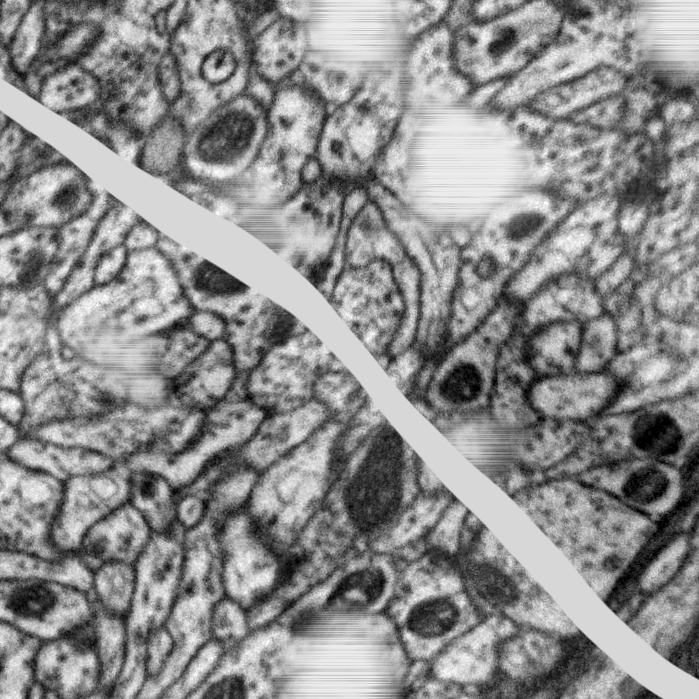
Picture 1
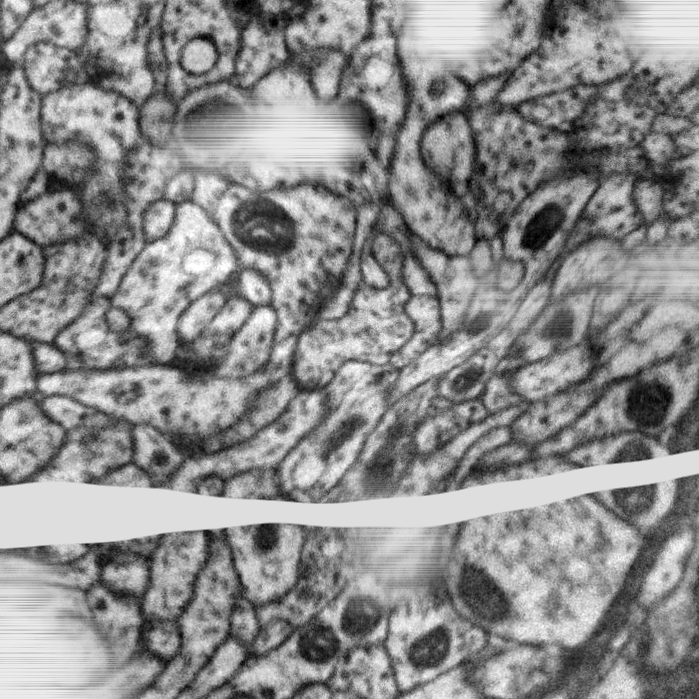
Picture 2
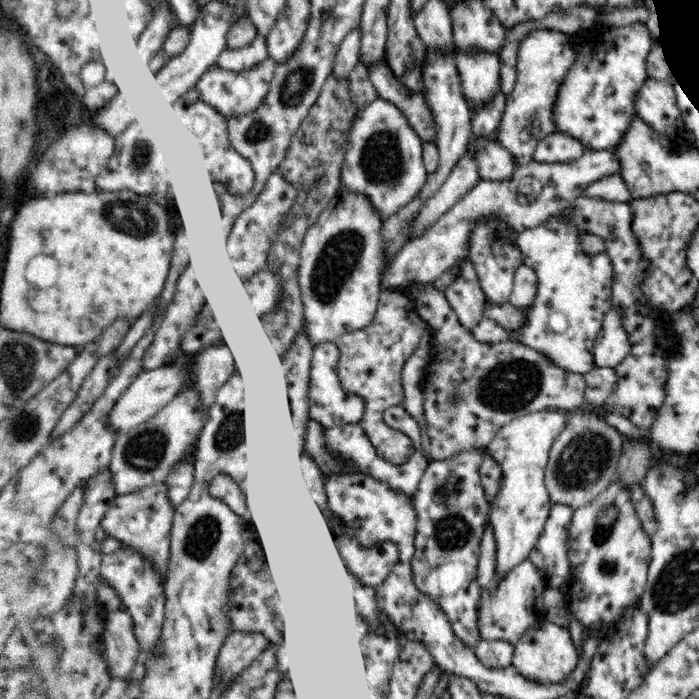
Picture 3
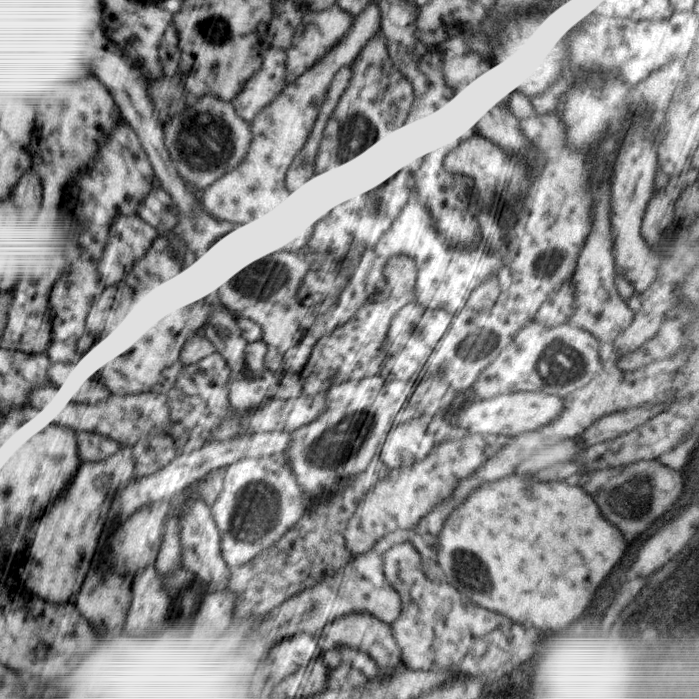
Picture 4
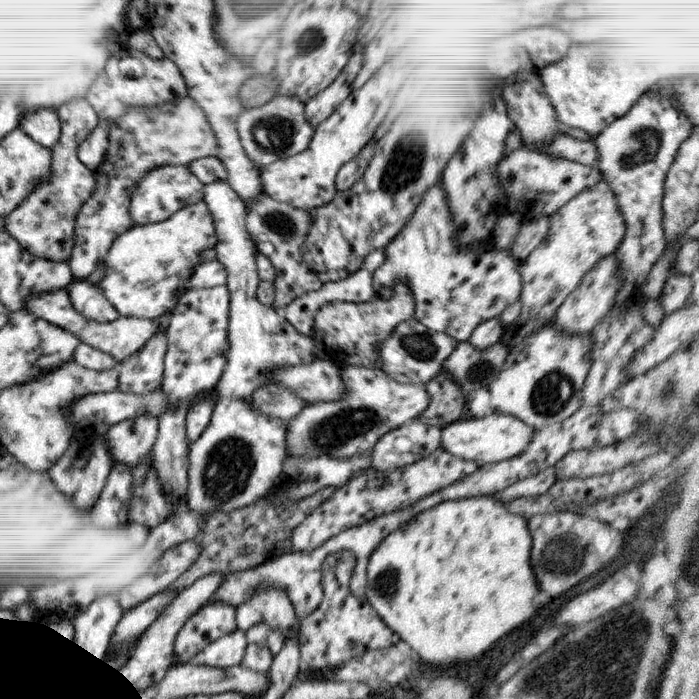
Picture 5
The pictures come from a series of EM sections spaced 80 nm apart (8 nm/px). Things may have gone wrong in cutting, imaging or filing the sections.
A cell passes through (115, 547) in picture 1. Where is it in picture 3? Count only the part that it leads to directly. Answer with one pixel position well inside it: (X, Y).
(483, 122)

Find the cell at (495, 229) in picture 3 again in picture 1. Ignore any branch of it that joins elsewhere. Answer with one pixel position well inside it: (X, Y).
(188, 346)

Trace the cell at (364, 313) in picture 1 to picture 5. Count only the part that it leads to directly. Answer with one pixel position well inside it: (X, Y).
(346, 336)

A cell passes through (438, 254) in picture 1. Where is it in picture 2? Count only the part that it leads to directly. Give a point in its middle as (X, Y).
(458, 289)

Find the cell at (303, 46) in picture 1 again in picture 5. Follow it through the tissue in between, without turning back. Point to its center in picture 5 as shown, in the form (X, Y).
(329, 100)

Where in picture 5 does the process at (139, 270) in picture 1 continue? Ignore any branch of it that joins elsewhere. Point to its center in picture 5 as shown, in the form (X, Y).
(149, 266)

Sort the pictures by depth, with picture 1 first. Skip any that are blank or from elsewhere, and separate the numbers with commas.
1, 2, 3, 4, 5

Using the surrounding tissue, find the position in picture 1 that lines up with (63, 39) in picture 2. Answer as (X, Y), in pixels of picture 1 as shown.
(85, 56)

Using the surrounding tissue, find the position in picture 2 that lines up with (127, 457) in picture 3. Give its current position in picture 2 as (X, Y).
(575, 322)

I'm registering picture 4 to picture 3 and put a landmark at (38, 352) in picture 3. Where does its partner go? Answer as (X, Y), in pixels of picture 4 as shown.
(613, 497)

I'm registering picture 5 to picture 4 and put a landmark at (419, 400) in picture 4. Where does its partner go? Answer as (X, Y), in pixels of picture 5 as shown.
(425, 414)

